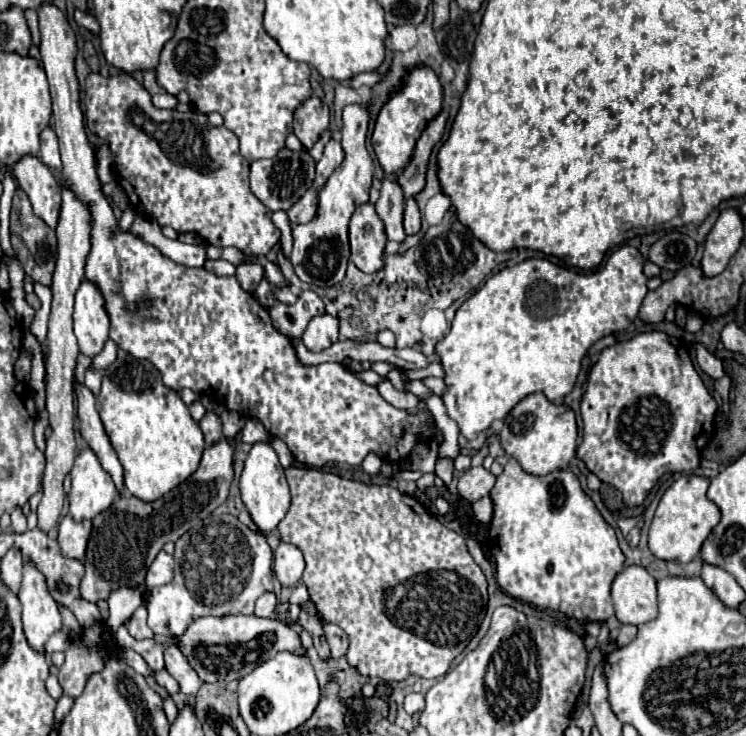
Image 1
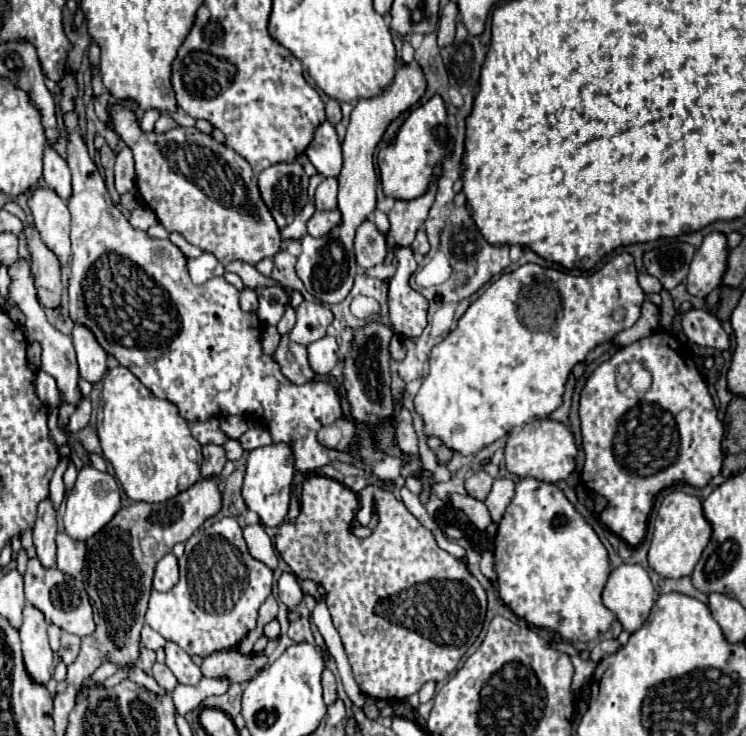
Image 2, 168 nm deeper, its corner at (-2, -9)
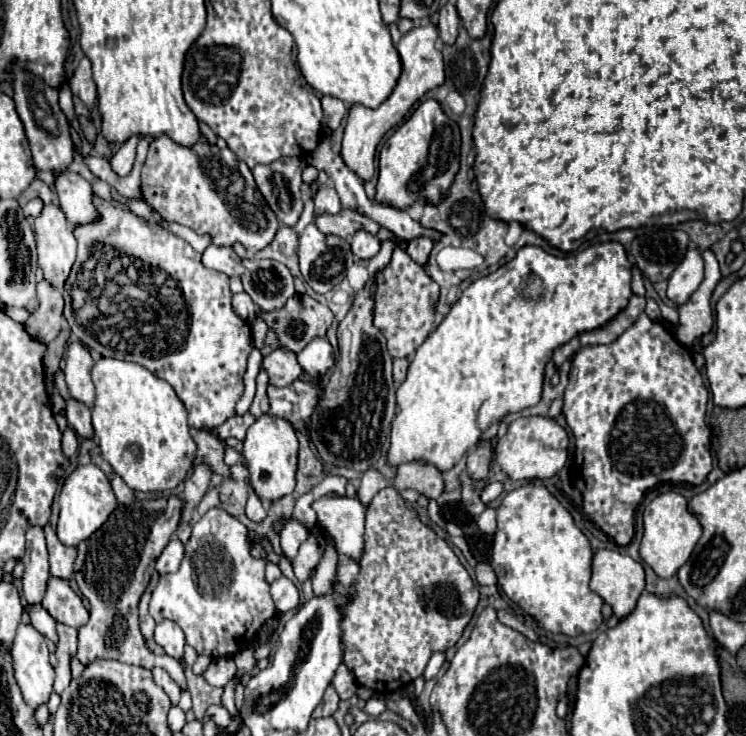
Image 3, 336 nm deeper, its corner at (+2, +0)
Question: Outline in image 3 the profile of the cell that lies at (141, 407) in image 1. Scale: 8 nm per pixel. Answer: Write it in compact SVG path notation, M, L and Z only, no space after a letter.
M99 358L93 366L97 398L93 428L103 458L131 490L161 492L183 482L193 468L195 442L187 426L187 410L171 384L147 368L117 358Z

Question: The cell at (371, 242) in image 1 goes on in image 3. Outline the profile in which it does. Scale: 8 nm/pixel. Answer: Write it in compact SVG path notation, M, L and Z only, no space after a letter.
M365 230L355 232L351 238L351 250L361 260L371 260L379 252L379 248L381 248L381 242L377 240L377 236L373 236Z

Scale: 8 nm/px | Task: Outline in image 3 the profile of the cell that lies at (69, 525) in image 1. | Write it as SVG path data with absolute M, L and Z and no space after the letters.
M51 526L44 528L45 538L47 538L47 550L49 550L49 572L55 578L71 578L73 574L73 562L77 558L75 548L65 548L59 540L57 534Z

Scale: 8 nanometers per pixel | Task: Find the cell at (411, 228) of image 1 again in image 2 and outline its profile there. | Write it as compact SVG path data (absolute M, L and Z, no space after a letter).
M421 227L415 235L415 241L411 243L411 249L417 257L423 257L429 251L429 243L427 243L427 235L425 235L425 227Z

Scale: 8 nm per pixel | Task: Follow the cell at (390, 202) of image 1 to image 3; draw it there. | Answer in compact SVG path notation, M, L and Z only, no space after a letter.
M399 248L393 250L389 264L373 278L375 310L373 324L387 340L391 358L411 358L415 350L425 342L435 328L435 306L439 300L439 284L427 276L425 268L411 260L411 256Z

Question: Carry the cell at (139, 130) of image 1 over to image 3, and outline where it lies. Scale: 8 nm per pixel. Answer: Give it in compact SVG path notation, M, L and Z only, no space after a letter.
M161 136L161 140L153 140L149 144L147 160L141 172L141 192L145 202L153 206L153 210L157 210L167 222L189 226L197 234L211 234L213 244L219 246L231 246L233 242L241 242L249 252L257 252L273 242L279 226L277 216L265 204L265 198L257 190L257 184L247 164L239 162L229 148L221 150L217 146L211 146L207 140L197 142L193 148L181 148L179 144L173 144L173 140L169 140L167 136Z

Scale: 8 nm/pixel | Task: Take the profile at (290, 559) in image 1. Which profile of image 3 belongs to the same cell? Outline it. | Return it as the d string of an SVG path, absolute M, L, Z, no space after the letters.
M281 576L279 580L275 580L271 584L271 596L273 596L273 602L275 602L275 606L281 614L285 614L289 610L295 610L299 606L299 590L285 576Z

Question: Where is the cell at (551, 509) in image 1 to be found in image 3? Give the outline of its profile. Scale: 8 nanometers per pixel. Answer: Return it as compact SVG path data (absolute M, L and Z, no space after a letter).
M535 484L521 486L509 492L497 508L497 532L491 550L491 568L495 570L501 590L529 616L537 620L537 626L555 634L579 636L595 632L603 622L603 600L589 590L589 560L593 550L583 532L575 526L571 514L543 488Z

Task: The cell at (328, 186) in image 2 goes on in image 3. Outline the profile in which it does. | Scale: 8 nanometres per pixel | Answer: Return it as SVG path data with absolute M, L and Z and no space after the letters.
M321 186L315 194L315 214L337 214L341 210L341 202L339 196L333 188L325 188Z

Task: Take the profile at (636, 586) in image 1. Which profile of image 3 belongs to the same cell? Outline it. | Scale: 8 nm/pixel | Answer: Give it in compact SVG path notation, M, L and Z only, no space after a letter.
M600 549L593 554L591 560L591 590L597 592L611 608L617 618L625 618L637 604L639 594L645 588L645 572L643 566L627 554L618 550Z

